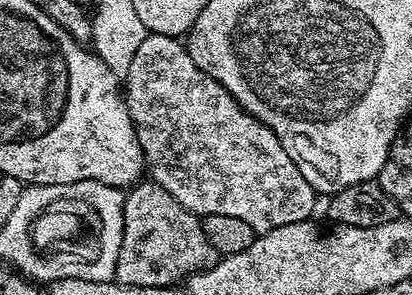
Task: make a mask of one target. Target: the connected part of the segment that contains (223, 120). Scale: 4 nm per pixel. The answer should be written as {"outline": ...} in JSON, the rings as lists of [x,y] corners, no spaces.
{"outline":[[[147,33],[146,39],[137,49],[136,56],[133,57],[132,64],[129,65],[128,74],[124,79],[124,97],[142,154],[146,157],[149,177],[158,182],[160,188],[164,188],[164,192],[176,196],[176,200],[180,204],[184,204],[184,208],[188,208],[193,214],[199,216],[208,214],[236,216],[236,220],[244,220],[244,224],[248,224],[255,232],[275,230],[284,224],[305,222],[313,215],[310,213],[314,210],[316,192],[312,188],[312,184],[308,184],[308,180],[304,180],[304,176],[300,176],[300,168],[296,168],[296,164],[292,164],[288,152],[284,152],[284,144],[280,144],[274,129],[267,126],[261,118],[248,113],[216,79],[198,68],[192,60],[192,56],[188,56],[185,45],[178,38]]]}

